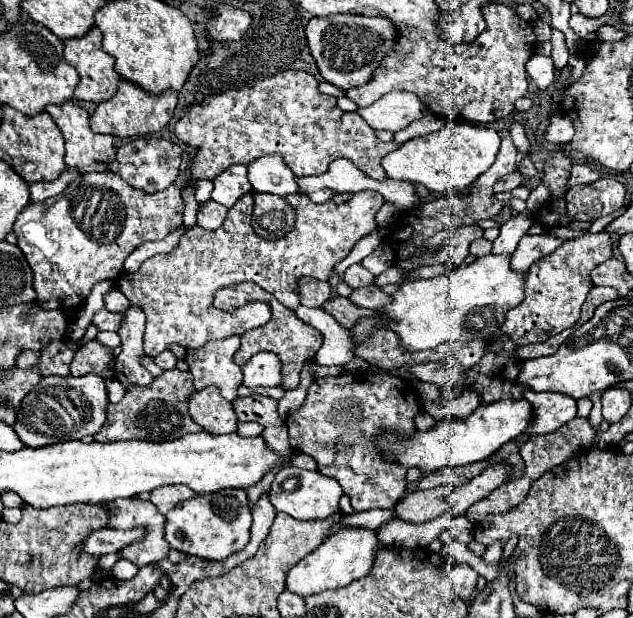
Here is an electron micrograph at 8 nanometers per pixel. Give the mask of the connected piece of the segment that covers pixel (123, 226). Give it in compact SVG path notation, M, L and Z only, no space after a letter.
M85 173L69 183L63 195L27 205L17 221L17 245L31 271L37 303L43 309L77 309L85 303L95 283L117 279L123 261L141 243L159 241L183 223L181 187L171 185L157 193L129 187L115 173Z

